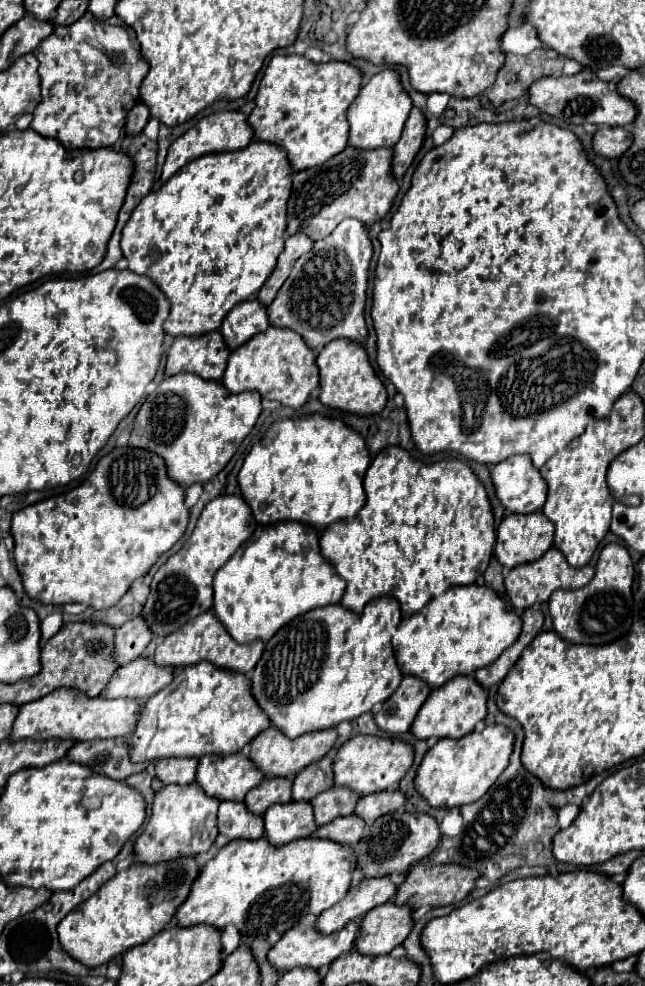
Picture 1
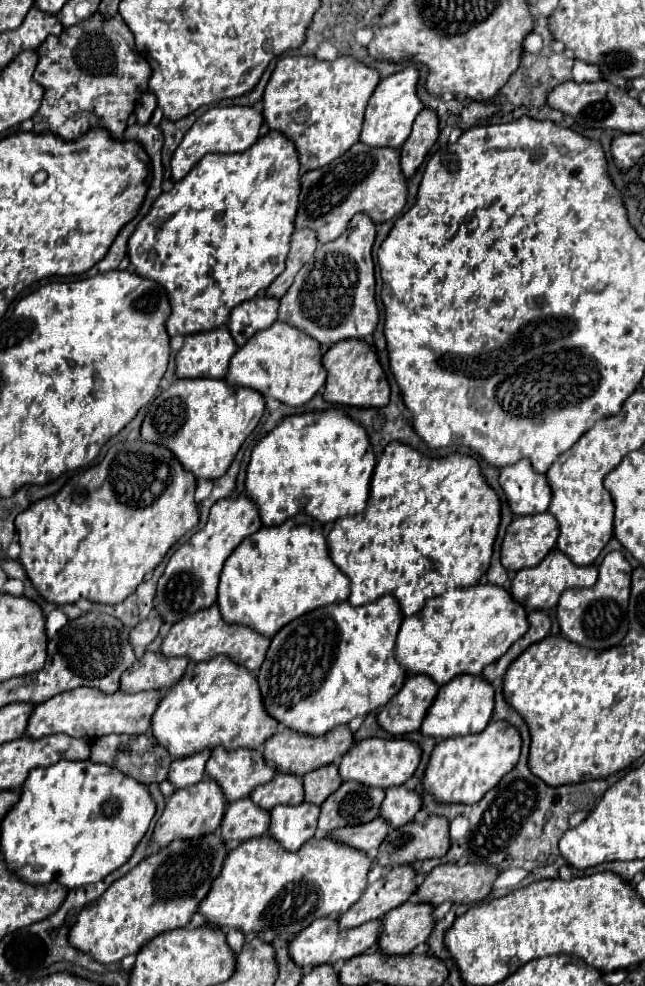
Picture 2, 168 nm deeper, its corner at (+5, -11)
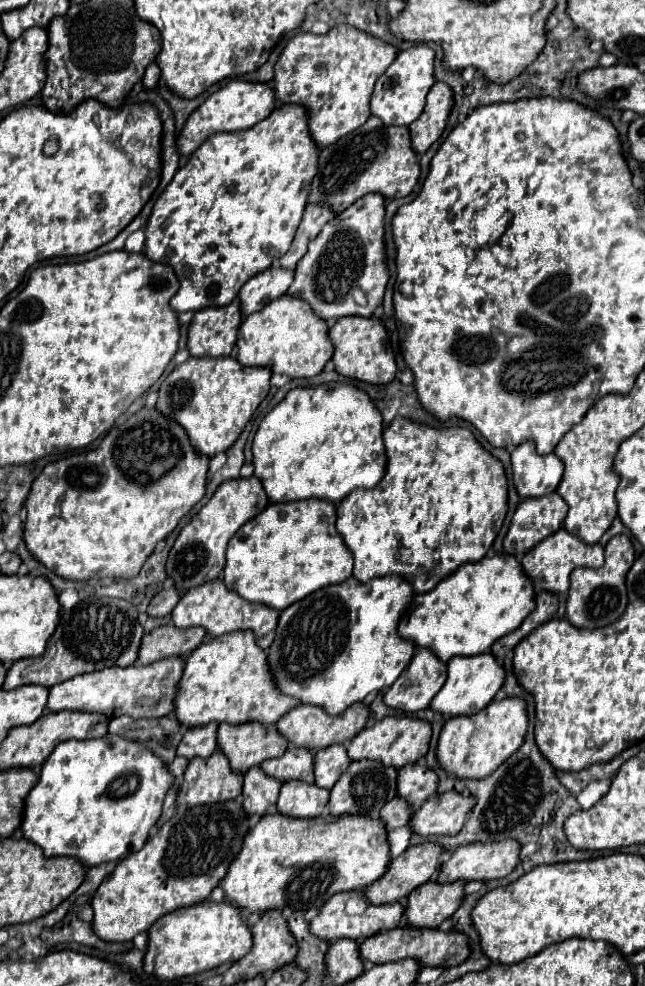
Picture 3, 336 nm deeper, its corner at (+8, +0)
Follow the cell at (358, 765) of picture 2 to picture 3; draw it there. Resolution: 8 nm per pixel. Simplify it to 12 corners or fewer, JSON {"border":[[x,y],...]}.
{"border":[[387,716],[347,746],[351,760],[415,764],[429,750],[431,724]]}

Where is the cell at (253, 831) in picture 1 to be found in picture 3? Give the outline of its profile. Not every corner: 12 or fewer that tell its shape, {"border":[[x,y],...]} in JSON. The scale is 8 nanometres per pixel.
{"border":[[259,768],[245,774],[243,810],[265,816],[277,802],[281,782]]}

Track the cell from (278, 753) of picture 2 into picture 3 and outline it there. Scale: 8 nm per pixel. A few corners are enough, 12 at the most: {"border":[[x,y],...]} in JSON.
{"border":[[295,706],[275,726],[289,748],[317,752],[347,744],[367,724],[369,708],[329,718]]}

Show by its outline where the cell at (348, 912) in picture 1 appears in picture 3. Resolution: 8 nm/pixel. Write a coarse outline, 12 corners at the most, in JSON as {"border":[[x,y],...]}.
{"border":[[423,842],[393,858],[365,898],[401,902],[439,868],[441,846]]}

